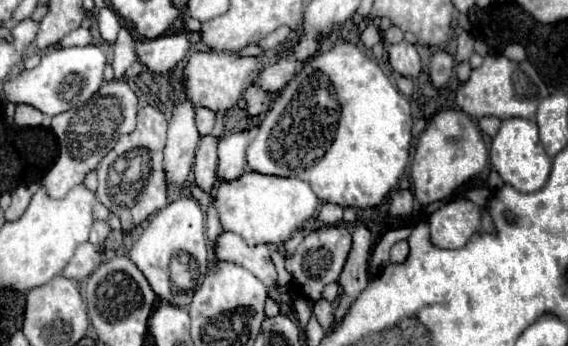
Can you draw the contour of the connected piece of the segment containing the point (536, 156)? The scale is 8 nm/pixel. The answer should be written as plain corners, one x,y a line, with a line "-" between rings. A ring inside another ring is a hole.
507,119
501,123
499,133
495,135
491,149
489,149
489,159
493,169
501,175
501,179
511,185
513,189
521,191
521,193
531,193
531,191
539,191
547,179
549,179
549,171
551,171
551,159
547,157
547,153
543,151
543,145
539,143
539,131
537,131
537,123
531,119

